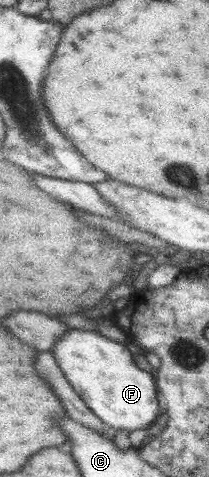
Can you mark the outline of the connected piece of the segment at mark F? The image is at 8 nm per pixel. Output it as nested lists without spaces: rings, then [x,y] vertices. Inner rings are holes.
[[[68,328],[70,330],[58,337],[50,352],[74,392],[110,432],[148,428],[158,417],[161,404],[152,372],[136,367],[124,345],[96,334],[90,328]]]

